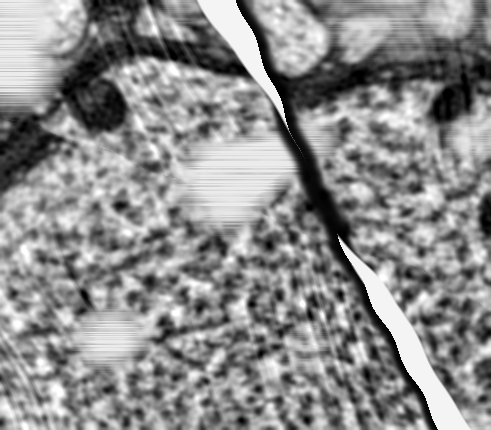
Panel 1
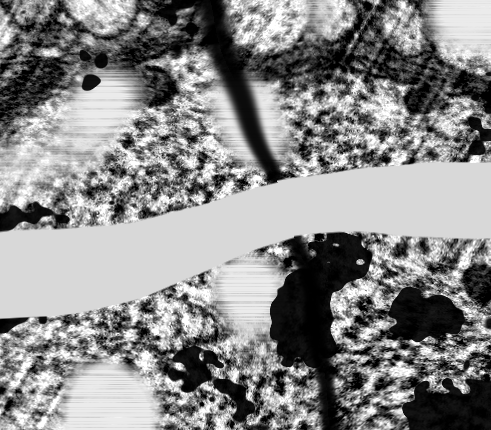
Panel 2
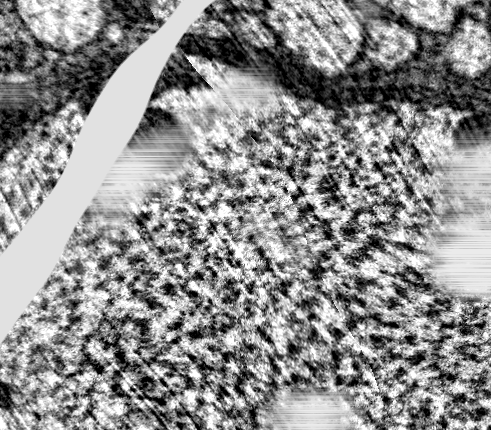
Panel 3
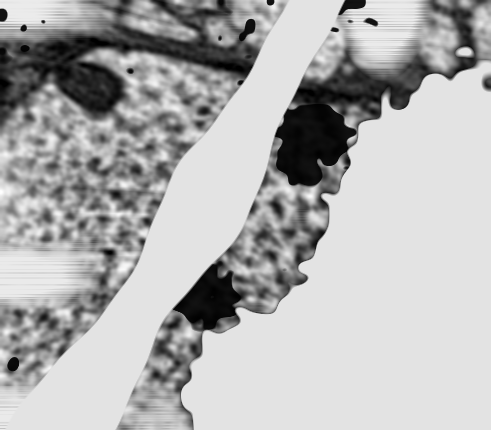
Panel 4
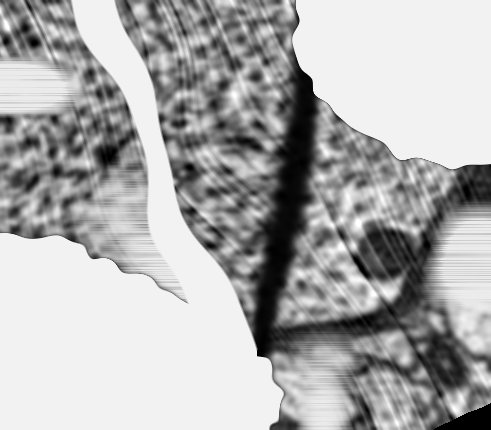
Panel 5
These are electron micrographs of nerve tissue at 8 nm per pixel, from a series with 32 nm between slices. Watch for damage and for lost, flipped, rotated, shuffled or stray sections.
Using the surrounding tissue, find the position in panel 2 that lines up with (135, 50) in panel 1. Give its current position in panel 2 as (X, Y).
(198, 41)

